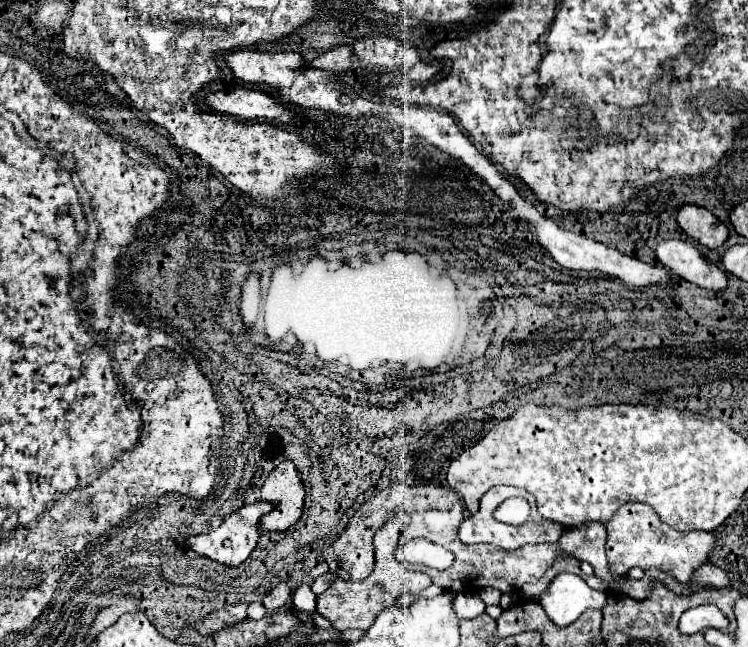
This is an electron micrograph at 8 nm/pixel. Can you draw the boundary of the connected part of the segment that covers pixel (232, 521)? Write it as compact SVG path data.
M246 503L238 511L230 513L224 521L218 521L206 533L190 535L188 543L200 555L206 555L206 557L216 559L216 561L226 563L226 565L240 565L252 553L252 549L256 547L256 541L260 537L260 517L264 513L266 513L264 507L248 507L248 503Z

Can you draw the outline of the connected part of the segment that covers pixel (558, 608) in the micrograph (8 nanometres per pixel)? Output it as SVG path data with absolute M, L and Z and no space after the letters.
M560 573L534 601L542 603L548 617L562 627L578 619L586 609L602 609L606 593L590 589L578 575Z

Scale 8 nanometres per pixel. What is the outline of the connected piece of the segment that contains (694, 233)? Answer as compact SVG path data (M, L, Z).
M686 203L678 209L676 221L694 241L710 249L720 247L728 239L728 229L720 223L720 219L714 213L710 213L704 207Z

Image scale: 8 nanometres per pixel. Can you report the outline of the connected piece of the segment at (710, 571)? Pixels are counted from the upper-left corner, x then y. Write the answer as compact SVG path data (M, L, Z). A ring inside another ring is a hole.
M706 563L702 565L692 579L692 591L700 591L700 589L724 589L724 587L732 587L726 571L722 571L720 567Z

